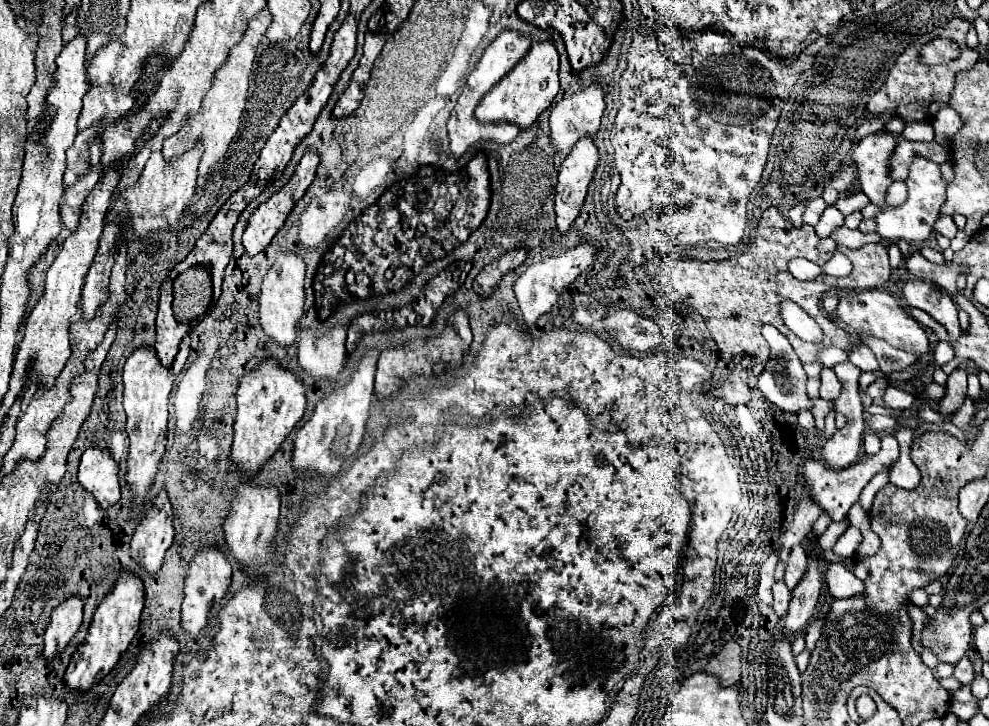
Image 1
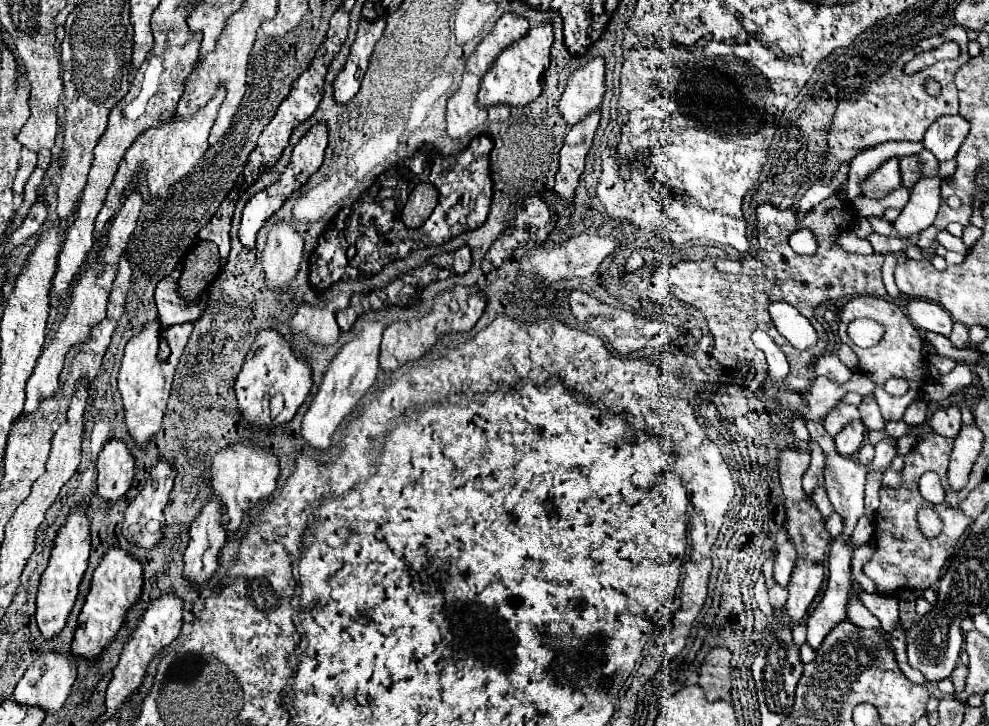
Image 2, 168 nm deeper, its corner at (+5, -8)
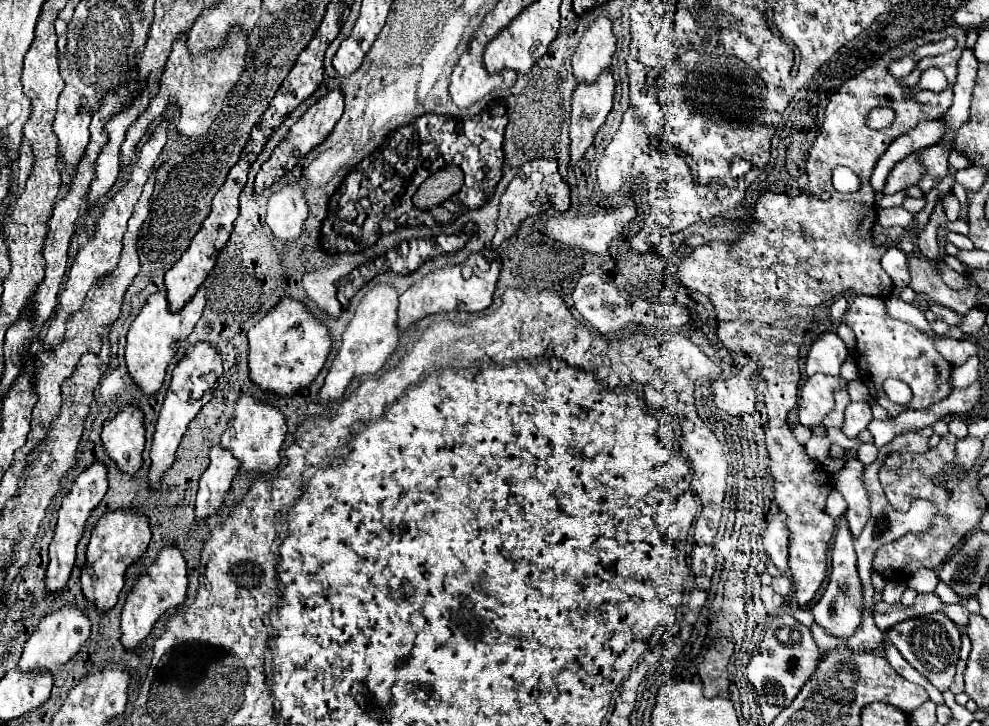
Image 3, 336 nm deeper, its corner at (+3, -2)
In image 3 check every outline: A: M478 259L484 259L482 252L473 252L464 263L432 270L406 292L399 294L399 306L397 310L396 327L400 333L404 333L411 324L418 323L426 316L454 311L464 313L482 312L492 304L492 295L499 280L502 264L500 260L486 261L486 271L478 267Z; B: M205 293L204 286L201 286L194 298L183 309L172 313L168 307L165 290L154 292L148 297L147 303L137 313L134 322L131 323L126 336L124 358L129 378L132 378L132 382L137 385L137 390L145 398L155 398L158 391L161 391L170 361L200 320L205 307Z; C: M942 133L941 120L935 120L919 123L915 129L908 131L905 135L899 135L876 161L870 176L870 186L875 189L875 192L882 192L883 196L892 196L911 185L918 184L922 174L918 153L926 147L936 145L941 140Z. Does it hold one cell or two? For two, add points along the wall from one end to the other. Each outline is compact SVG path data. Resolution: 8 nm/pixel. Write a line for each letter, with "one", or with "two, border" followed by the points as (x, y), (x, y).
A: one
B: one
C: two, border (917, 154), (908, 154), (888, 172), (882, 191)

